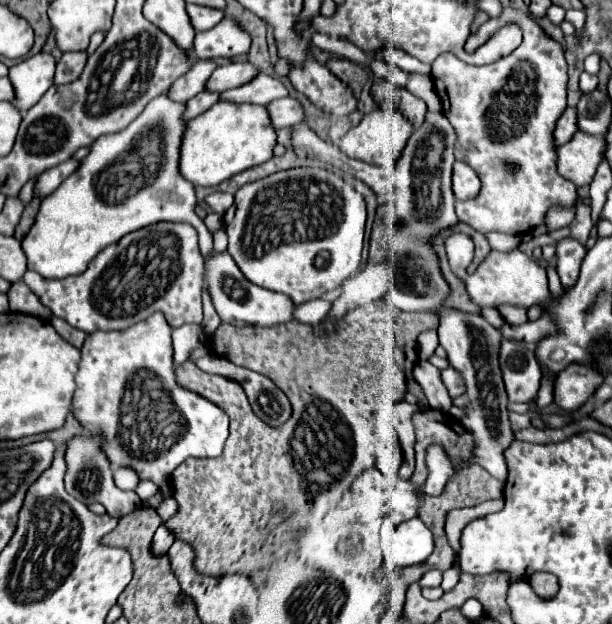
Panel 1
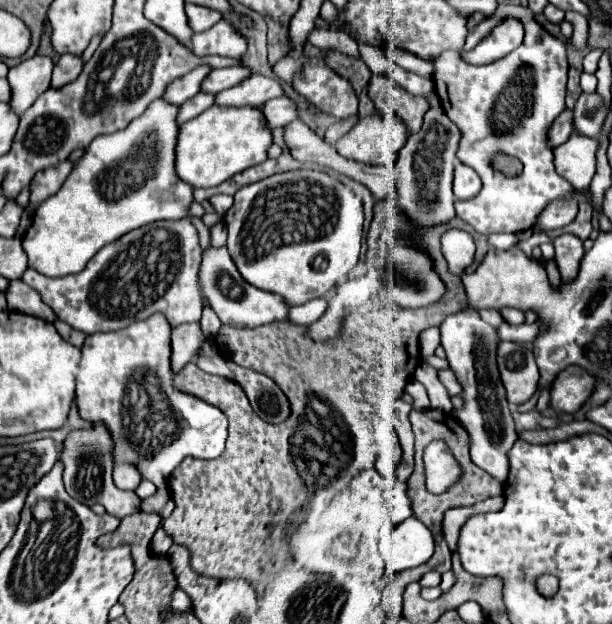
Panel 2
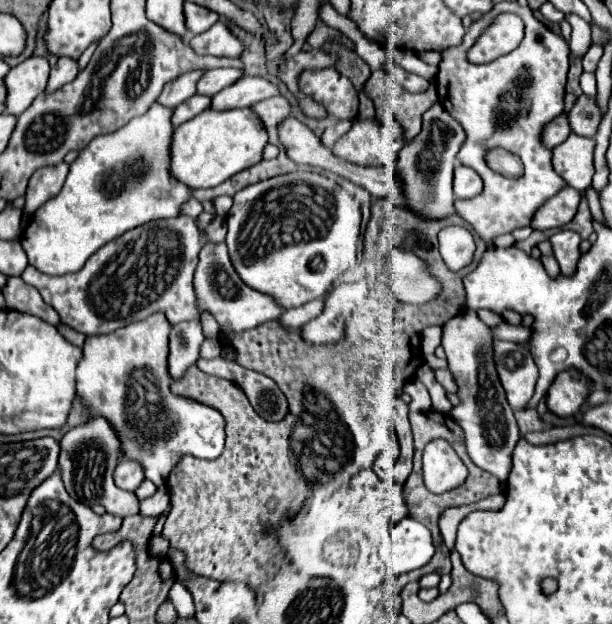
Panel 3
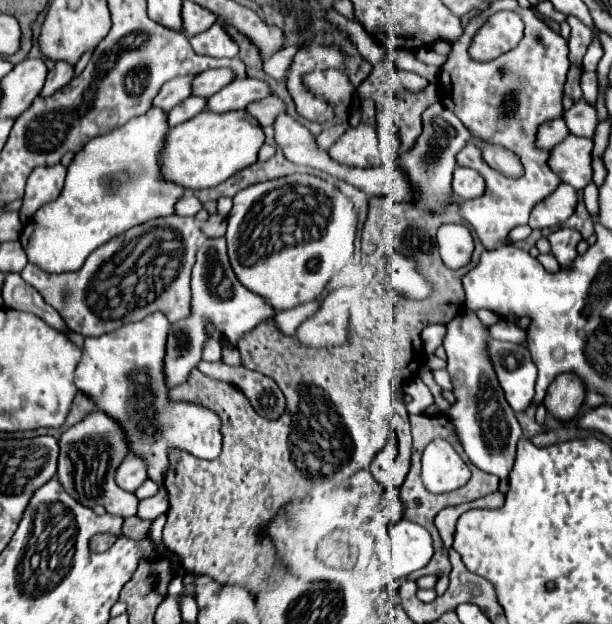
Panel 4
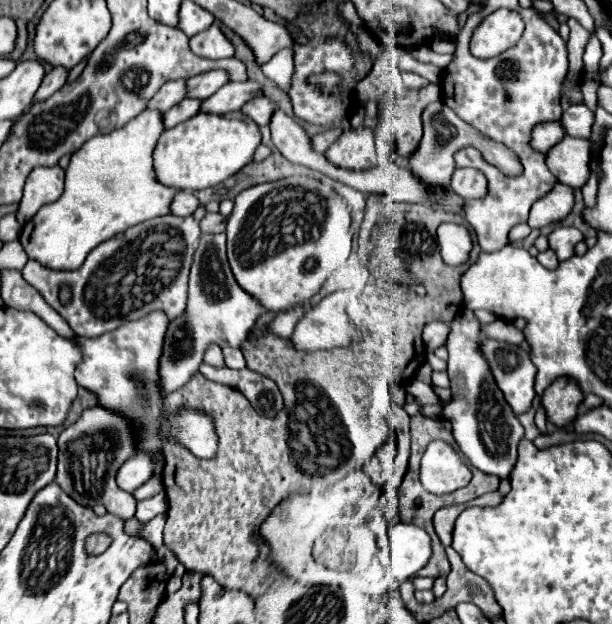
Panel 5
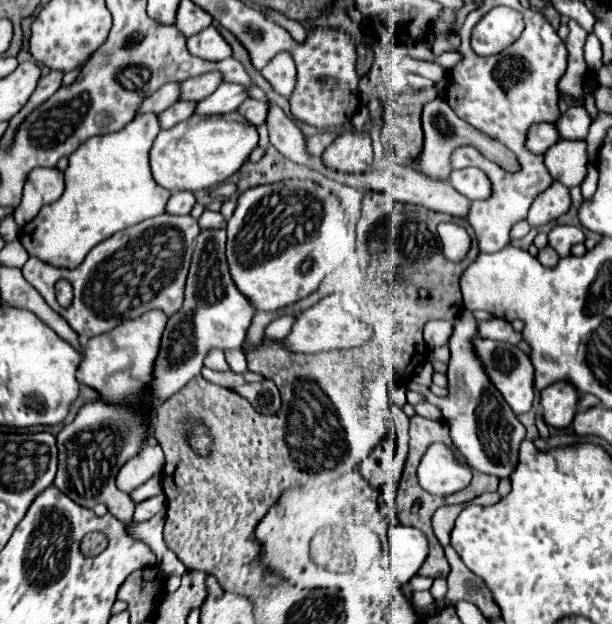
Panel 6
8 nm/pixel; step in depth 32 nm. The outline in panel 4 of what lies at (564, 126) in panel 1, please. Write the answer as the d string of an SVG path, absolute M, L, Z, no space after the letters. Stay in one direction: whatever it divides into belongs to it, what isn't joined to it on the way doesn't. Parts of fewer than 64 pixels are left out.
M562 118L558 120L552 120L552 122L546 122L542 124L538 130L536 130L536 140L534 144L542 150L552 150L556 144L560 144L564 138L568 136L568 128L564 124Z

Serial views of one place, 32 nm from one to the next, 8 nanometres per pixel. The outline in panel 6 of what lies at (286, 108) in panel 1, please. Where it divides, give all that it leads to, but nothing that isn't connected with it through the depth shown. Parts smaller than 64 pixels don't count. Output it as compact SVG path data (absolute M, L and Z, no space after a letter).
M244 100L240 106L238 106L238 114L244 116L250 124L254 126L260 126L264 124L264 112L268 110L268 104L260 104L258 100Z

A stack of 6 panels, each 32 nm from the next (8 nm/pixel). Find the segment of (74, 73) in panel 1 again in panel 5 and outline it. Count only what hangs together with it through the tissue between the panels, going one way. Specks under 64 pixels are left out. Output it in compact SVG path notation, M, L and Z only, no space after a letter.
M54 68L54 70L50 70L50 72L44 76L44 80L42 80L42 84L40 84L38 92L34 94L32 104L36 104L36 102L42 102L42 100L50 98L50 96L60 88L60 86L64 86L66 76L68 76L68 70L66 70L66 68Z

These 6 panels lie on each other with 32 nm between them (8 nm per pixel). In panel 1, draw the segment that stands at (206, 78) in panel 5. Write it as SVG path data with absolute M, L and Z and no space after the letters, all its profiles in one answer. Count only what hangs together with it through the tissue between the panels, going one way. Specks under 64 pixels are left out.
M236 60L232 64L216 68L206 82L206 90L208 92L224 92L230 88L238 88L240 84L246 84L248 80L252 80L252 76L256 76L256 74L258 74L256 66L252 66L246 60Z

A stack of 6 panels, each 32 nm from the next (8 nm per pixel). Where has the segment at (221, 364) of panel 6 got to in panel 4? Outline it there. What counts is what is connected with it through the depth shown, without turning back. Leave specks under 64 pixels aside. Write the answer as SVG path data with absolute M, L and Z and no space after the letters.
M214 339L208 340L202 352L202 359L208 362L218 362L222 359L222 346Z

